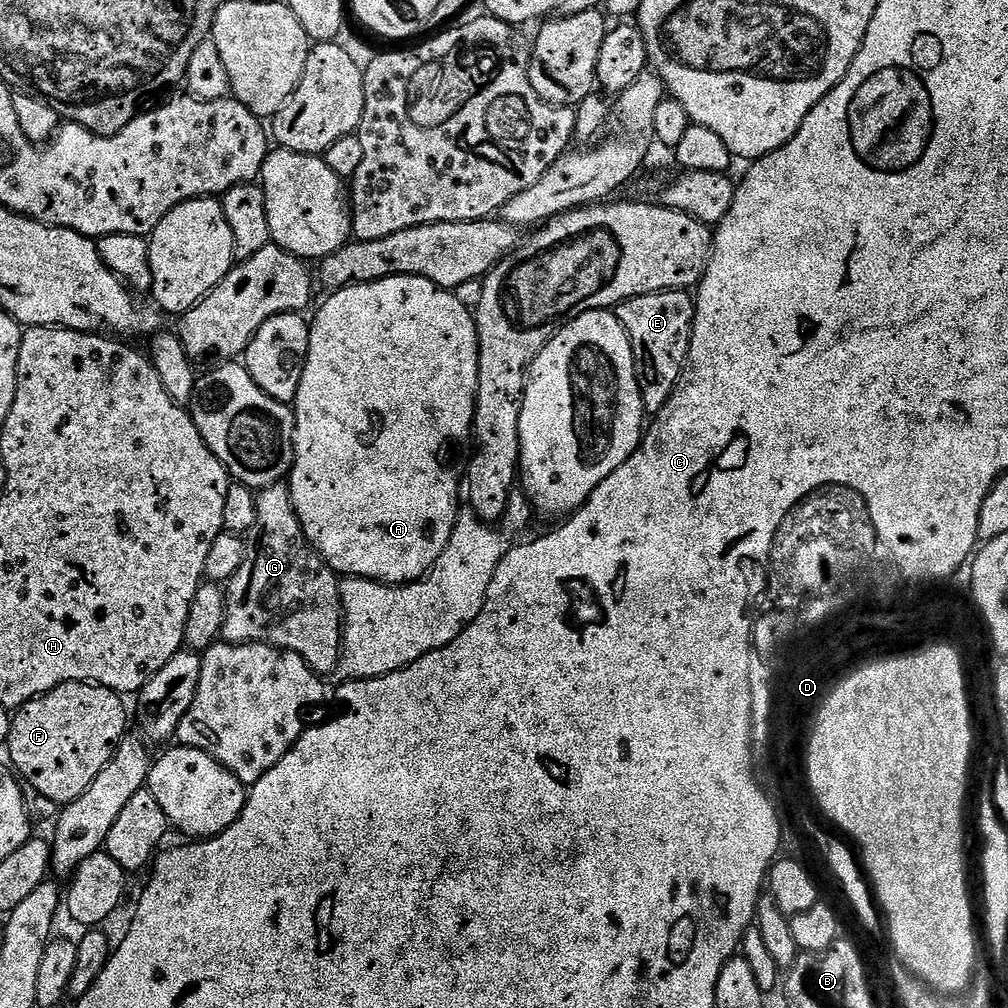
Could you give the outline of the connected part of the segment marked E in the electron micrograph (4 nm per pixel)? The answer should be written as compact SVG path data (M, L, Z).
M684 290L651 292L616 305L615 314L632 343L636 359L636 377L645 413L655 414L666 406L676 388L688 359L688 343L692 341L692 319L696 313L693 297Z

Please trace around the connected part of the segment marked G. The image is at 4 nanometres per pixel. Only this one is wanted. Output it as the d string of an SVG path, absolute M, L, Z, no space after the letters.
M287 483L271 484L269 488L259 489L256 505L258 516L246 536L244 561L224 588L224 624L220 627L220 636L229 644L284 646L287 640L296 640L294 650L317 674L335 673L342 639L340 580L337 573L325 564L306 538L292 505Z

